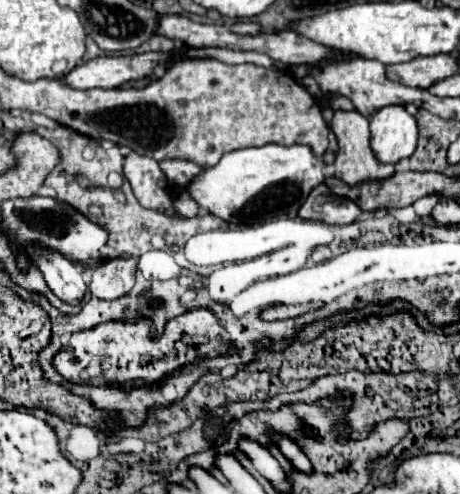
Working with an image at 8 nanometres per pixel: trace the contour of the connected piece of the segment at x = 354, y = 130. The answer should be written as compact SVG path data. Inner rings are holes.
M336 109L330 127L332 127L332 131L334 131L336 139L338 139L338 147L340 147L340 153L338 153L336 161L334 161L334 167L336 167L334 177L346 181L348 185L356 185L358 181L364 181L366 177L380 181L382 177L390 177L390 173L394 173L394 165L386 165L386 163L378 161L378 157L374 155L374 151L370 147L368 119L364 119L360 113Z

